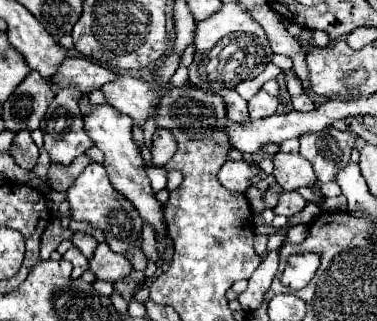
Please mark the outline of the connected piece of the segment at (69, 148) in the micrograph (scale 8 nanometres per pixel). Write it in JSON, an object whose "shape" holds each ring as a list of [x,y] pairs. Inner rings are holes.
{"shape":[[[62,87],[62,89],[58,89],[54,101],[50,103],[50,107],[46,111],[46,117],[40,123],[40,129],[44,133],[44,149],[48,151],[48,155],[50,155],[50,159],[54,163],[68,165],[72,159],[76,159],[78,155],[84,155],[94,145],[92,139],[88,137],[88,133],[84,131],[84,123],[82,123],[82,117],[80,117],[78,103],[80,103],[82,97],[84,95],[80,93],[78,87]]]}

